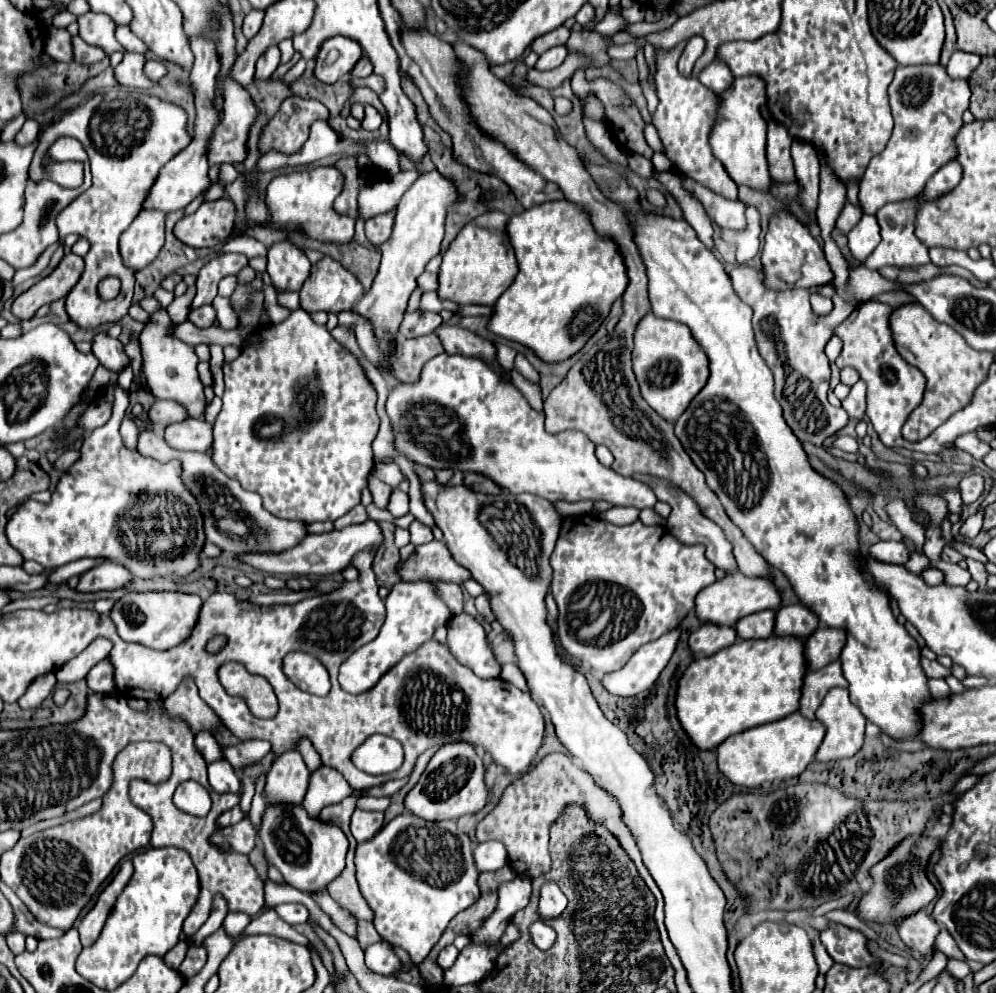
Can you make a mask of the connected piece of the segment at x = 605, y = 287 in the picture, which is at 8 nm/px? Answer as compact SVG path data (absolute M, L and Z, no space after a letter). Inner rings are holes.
M550 201L544 205L536 205L532 209L526 209L518 215L512 215L506 231L508 231L510 243L516 251L520 271L518 271L514 283L496 301L494 315L490 319L488 329L494 335L500 335L504 339L518 341L518 343L530 347L544 361L550 361L550 363L564 361L582 349L582 345L590 339L590 335L596 331L596 327L608 317L612 303L618 297L622 297L622 293L628 285L628 275L626 275L626 267L624 267L624 259L620 255L620 249L610 237L598 235L590 223L590 215L582 207L576 207L570 201ZM586 307L594 309L600 319L592 319L592 315L588 315L588 311L582 311Z

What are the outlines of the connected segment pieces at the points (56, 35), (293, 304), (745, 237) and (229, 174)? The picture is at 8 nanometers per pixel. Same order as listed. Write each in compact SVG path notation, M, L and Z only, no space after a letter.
M50 27L46 35L46 53L52 55L56 61L70 61L72 49L70 49L70 33L66 29Z
M283 292L277 293L277 300L281 306L287 307L291 310L300 308L299 292Z
M756 207L746 209L746 221L748 221L748 227L742 233L734 233L728 229L722 231L722 239L736 245L736 259L740 265L750 261L752 257L756 257L756 253L760 249L760 239L758 239L758 235L760 235L760 213Z
M222 165L222 167L220 167L220 173L218 173L220 185L228 187L236 177L238 177L238 171L236 171L232 165Z

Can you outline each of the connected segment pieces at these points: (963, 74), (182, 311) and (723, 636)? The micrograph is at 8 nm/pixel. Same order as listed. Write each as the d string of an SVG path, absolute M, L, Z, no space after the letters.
M954 51L946 69L952 79L968 79L978 65L980 65L980 55Z
M188 287L184 295L180 297L174 297L174 301L168 305L168 313L172 315L172 321L176 323L184 323L188 319L188 313L190 313L190 303L196 295L196 287Z
M712 623L700 625L690 635L690 649L694 655L714 655L738 639L734 627L716 627Z

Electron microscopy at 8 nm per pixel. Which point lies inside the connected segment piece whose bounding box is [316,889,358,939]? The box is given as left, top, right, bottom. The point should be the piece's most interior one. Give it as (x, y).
(340, 917)

